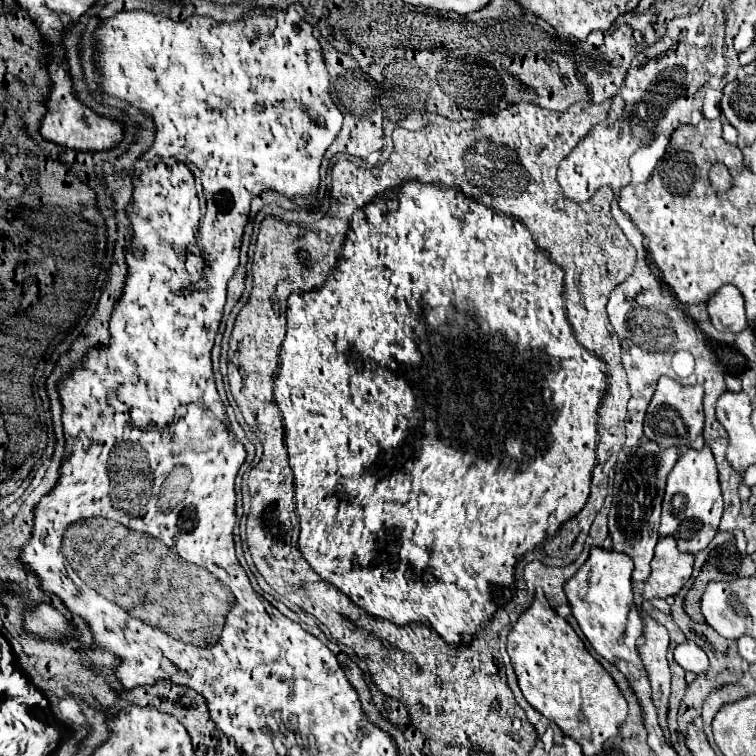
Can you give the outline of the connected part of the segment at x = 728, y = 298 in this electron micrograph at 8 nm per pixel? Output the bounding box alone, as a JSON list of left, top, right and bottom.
[708,285,748,333]

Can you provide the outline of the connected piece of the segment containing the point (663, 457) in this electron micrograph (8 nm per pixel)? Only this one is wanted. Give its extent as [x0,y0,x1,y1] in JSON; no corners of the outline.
[608,439,678,583]

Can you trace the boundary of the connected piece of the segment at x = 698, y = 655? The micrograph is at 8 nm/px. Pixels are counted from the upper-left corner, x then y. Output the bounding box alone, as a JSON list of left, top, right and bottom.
[674,641,708,673]

